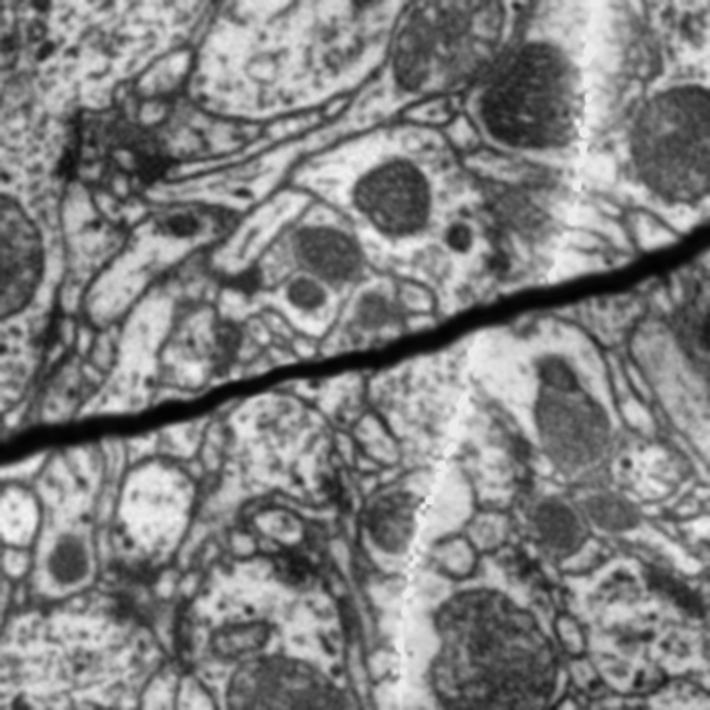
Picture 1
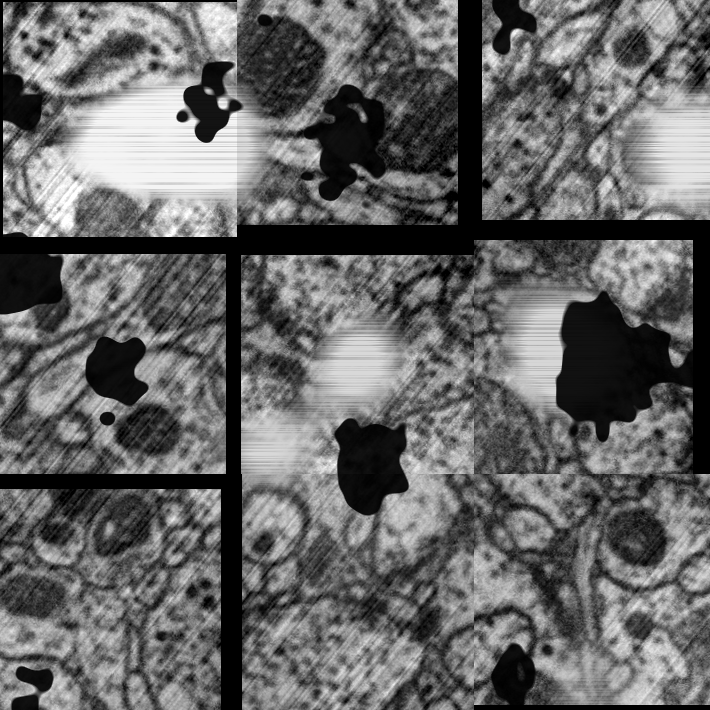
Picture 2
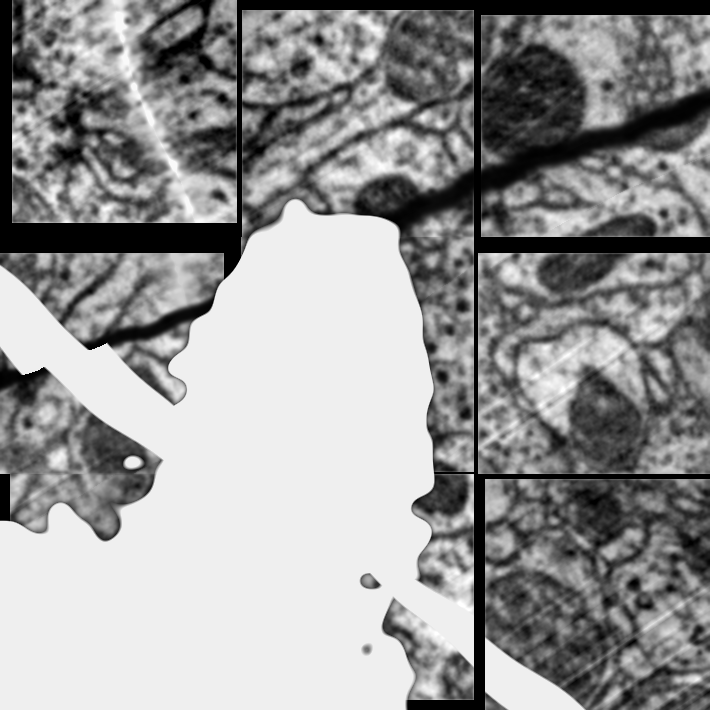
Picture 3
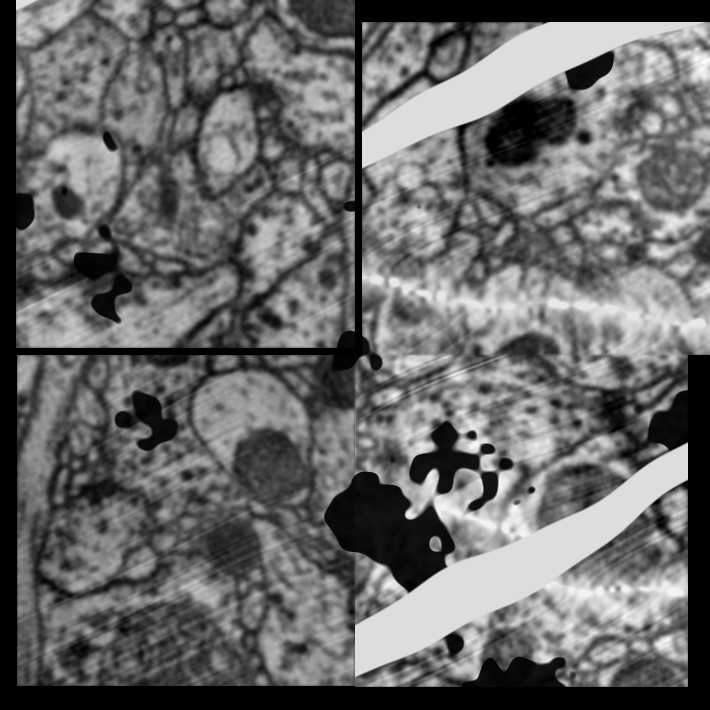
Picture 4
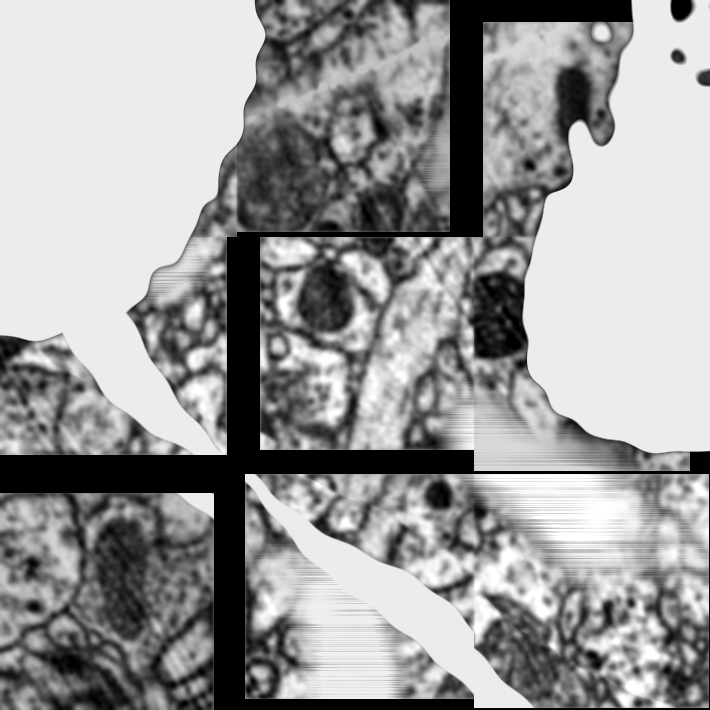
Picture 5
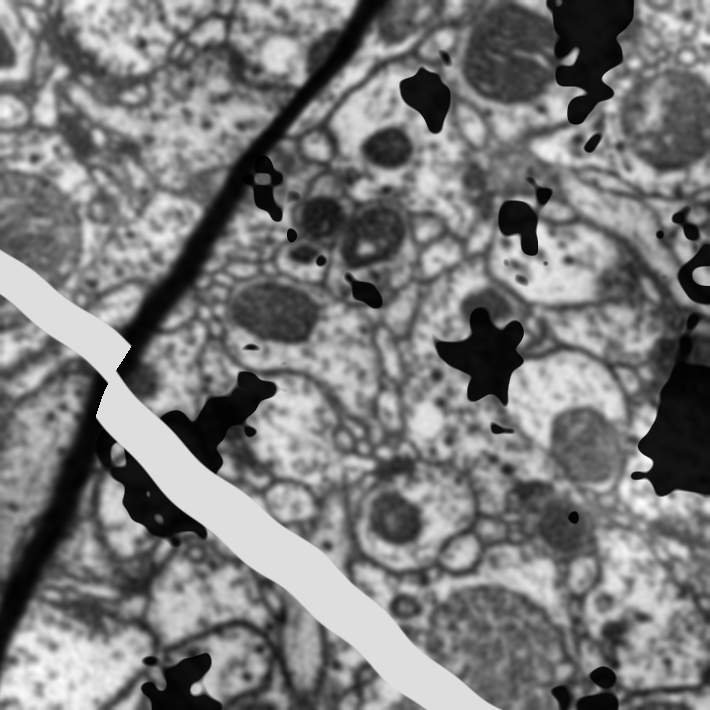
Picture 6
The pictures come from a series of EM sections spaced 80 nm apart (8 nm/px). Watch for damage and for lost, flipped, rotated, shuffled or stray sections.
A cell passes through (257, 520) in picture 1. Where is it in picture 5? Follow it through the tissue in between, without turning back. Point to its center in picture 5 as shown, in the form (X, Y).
(346, 516)

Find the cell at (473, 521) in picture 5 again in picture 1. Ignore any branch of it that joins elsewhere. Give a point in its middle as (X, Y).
(457, 558)

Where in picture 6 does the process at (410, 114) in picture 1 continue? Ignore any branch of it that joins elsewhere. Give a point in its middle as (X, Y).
(439, 42)

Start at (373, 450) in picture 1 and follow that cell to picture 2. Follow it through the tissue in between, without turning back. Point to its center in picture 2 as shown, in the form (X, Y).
(141, 702)

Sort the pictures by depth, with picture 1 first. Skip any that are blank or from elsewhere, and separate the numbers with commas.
1, 3, 2, 6, 4, 5

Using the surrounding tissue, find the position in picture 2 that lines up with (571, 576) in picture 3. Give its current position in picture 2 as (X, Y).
(513, 381)

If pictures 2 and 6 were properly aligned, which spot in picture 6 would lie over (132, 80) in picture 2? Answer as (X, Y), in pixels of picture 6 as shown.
(604, 297)

